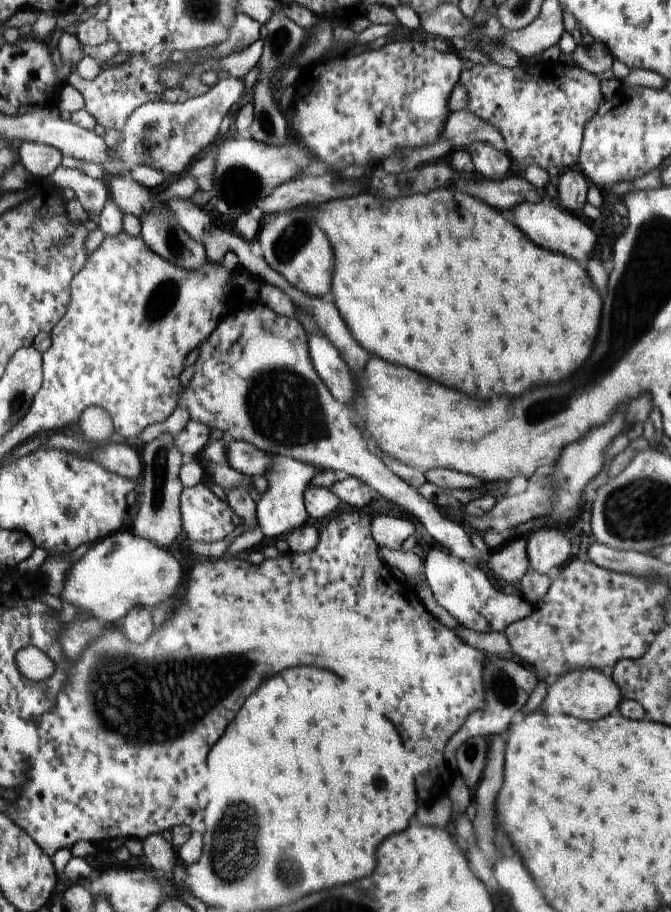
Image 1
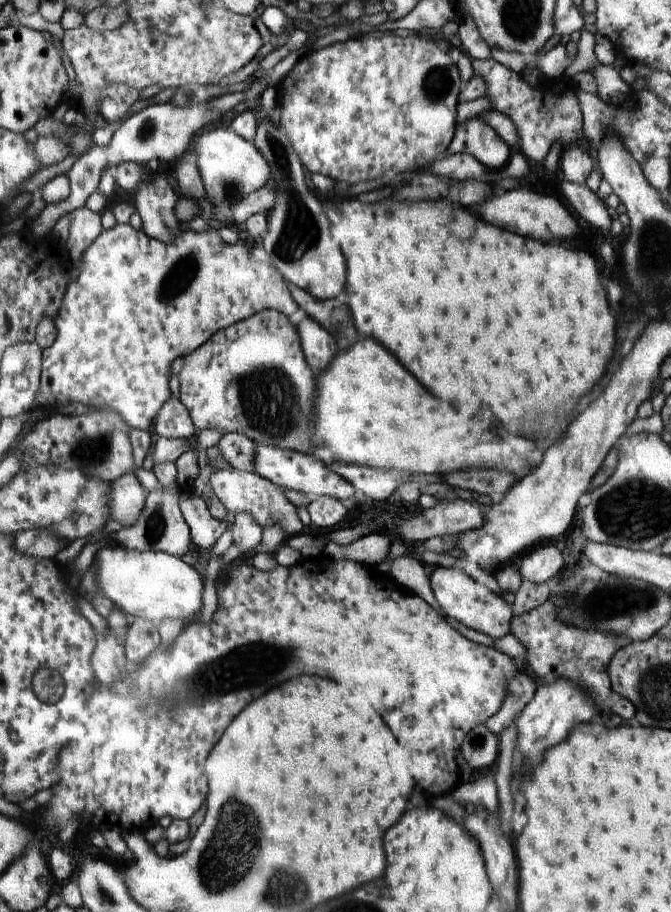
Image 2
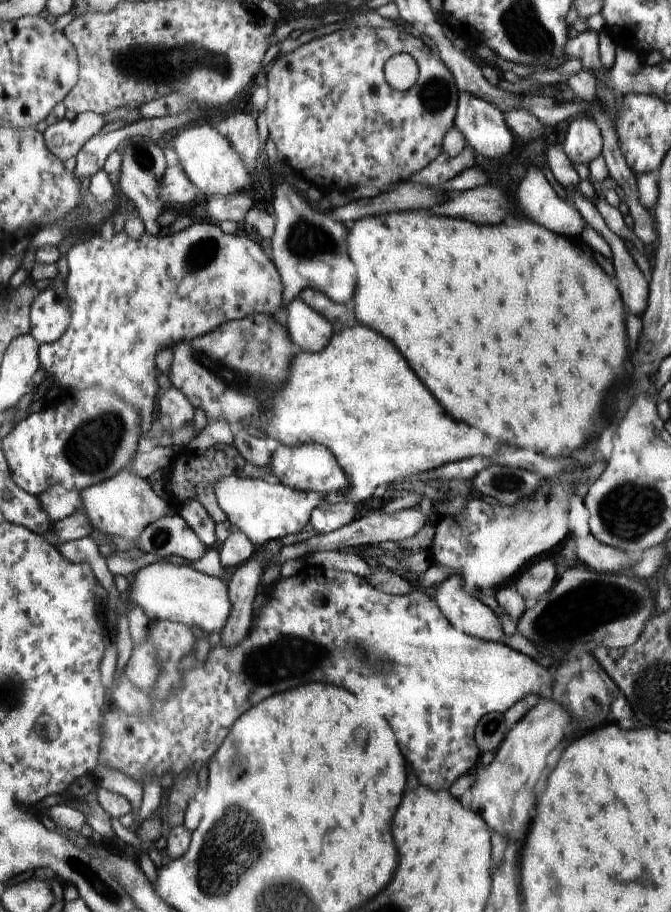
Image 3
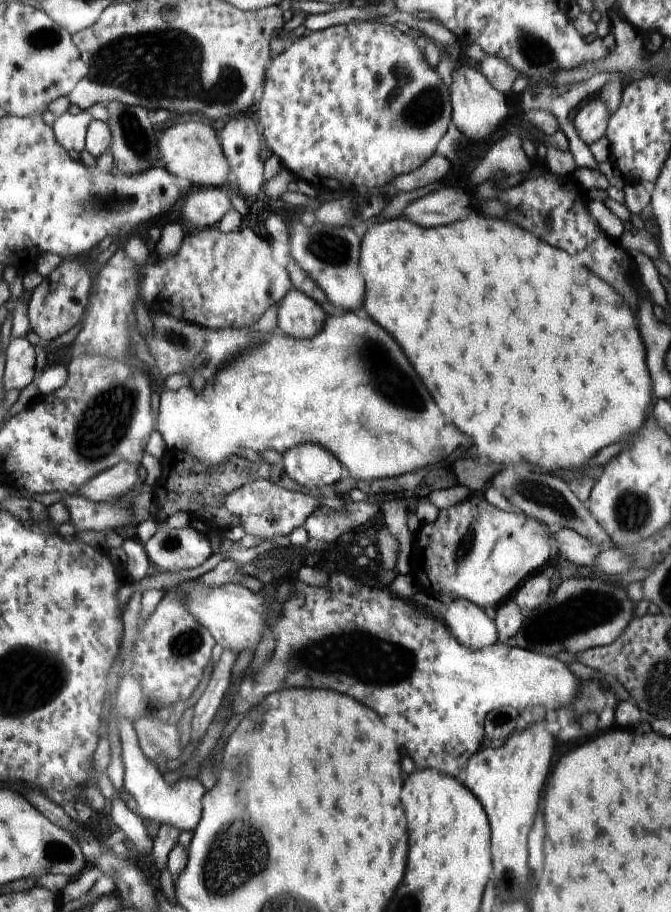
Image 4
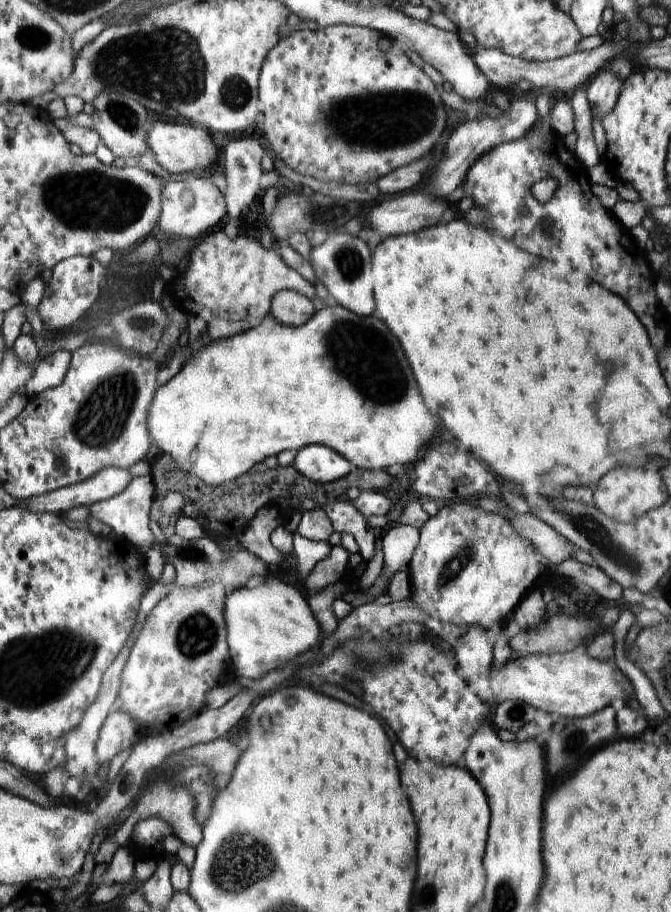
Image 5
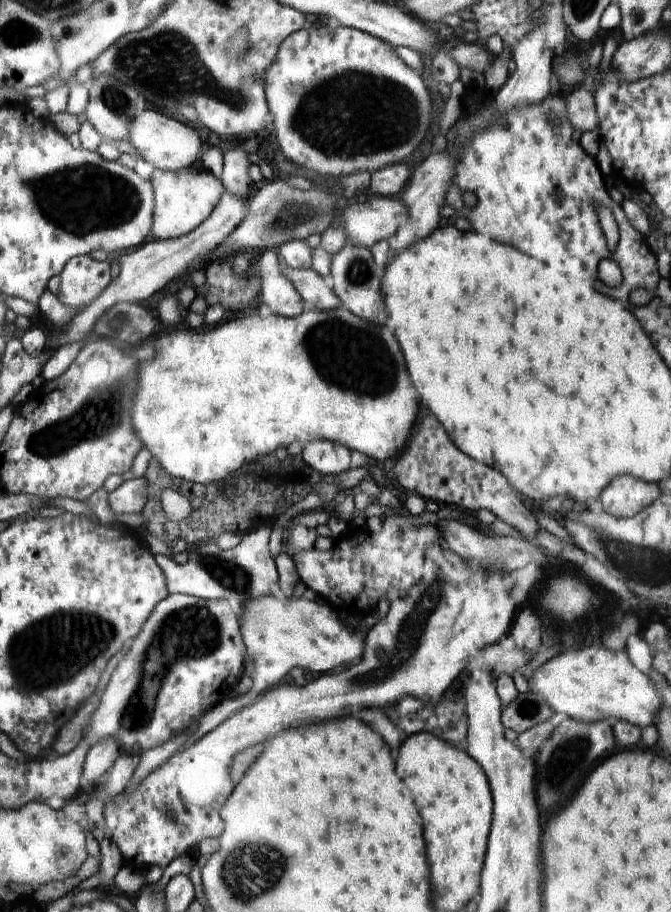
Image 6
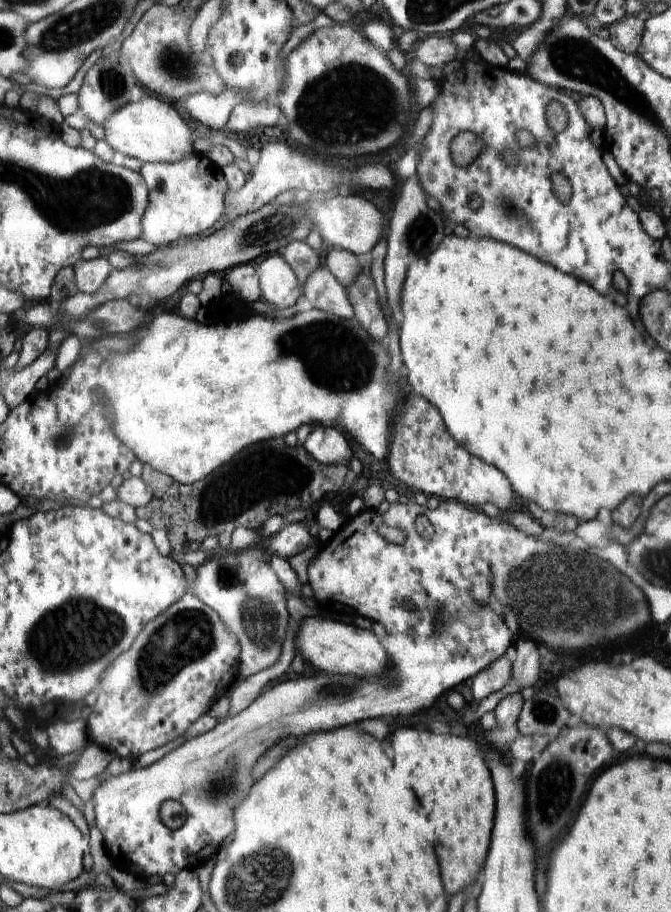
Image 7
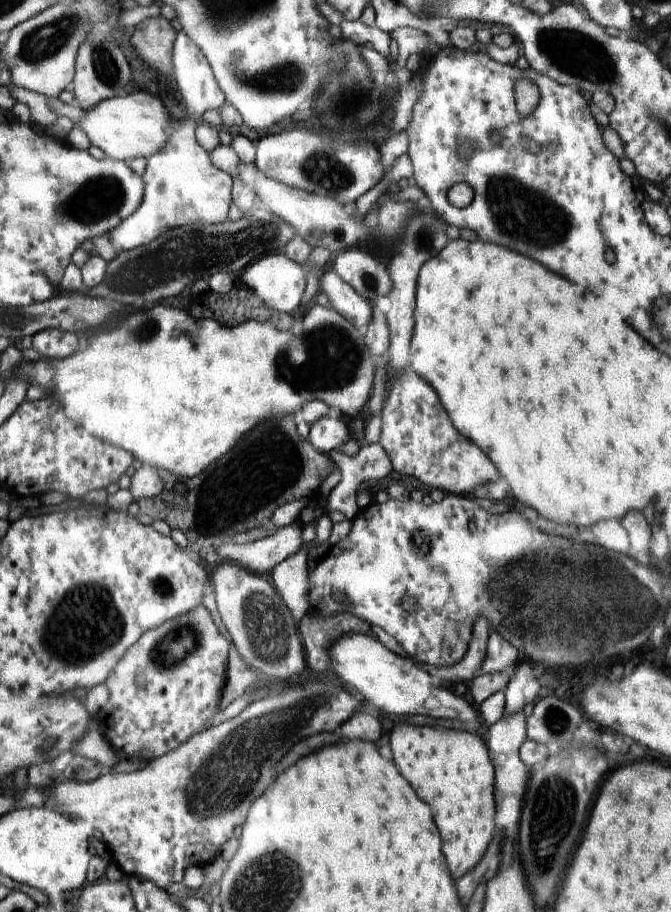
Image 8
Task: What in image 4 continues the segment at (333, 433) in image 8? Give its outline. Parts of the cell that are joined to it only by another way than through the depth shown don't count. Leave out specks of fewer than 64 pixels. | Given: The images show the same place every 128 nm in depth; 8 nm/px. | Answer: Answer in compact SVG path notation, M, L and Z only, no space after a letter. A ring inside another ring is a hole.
M294 446L283 455L282 468L291 480L310 489L336 484L343 465L322 446Z

